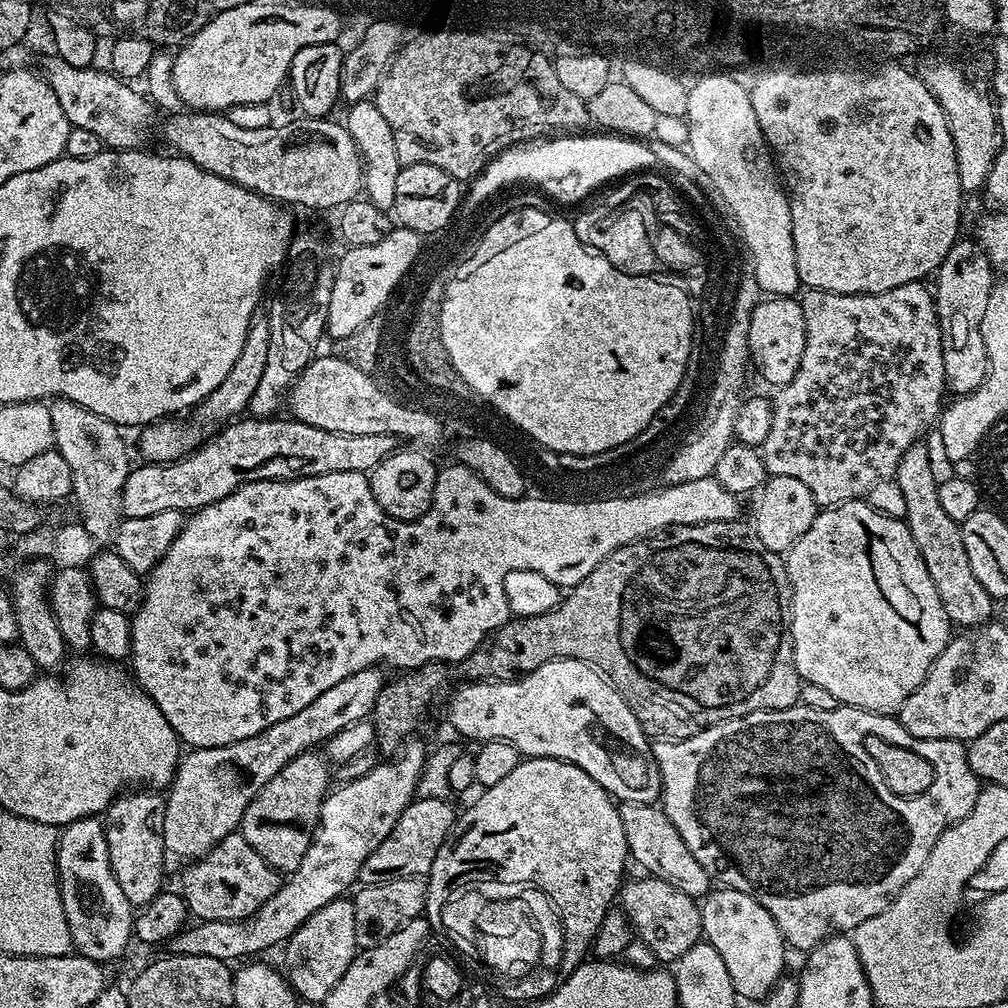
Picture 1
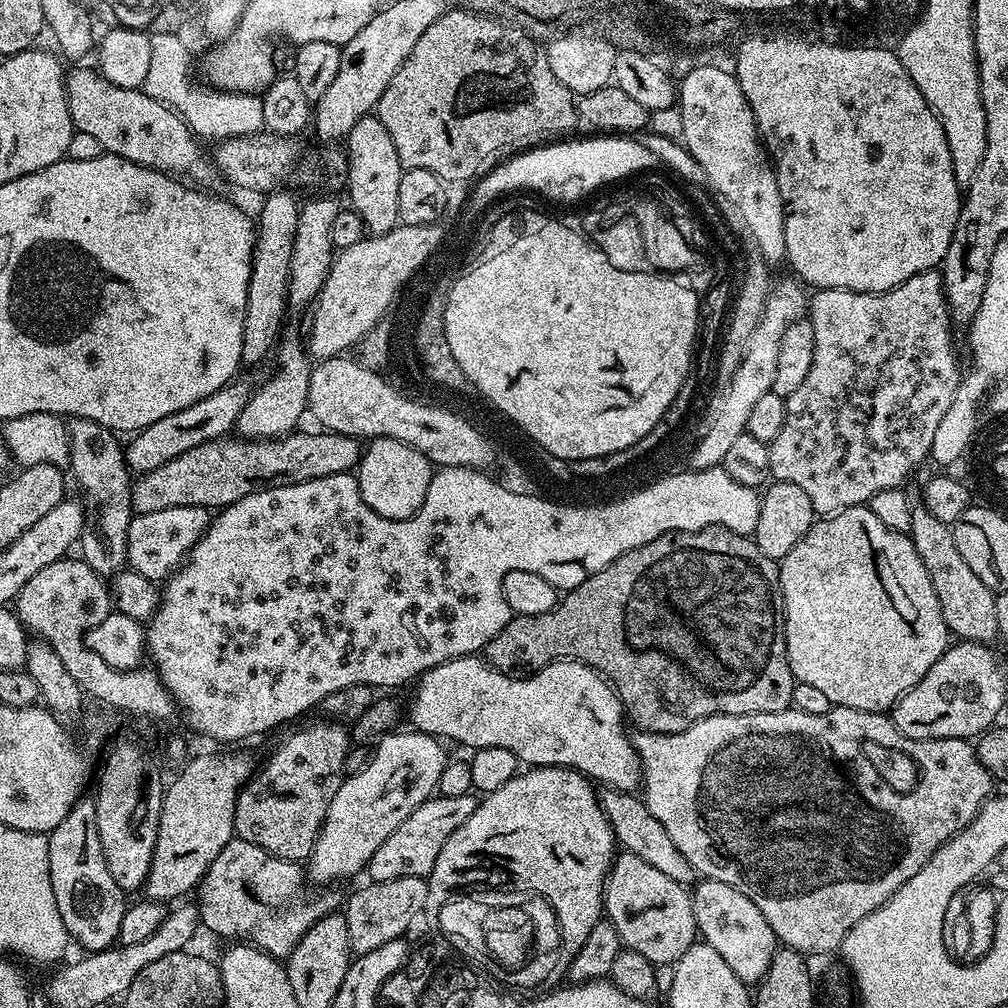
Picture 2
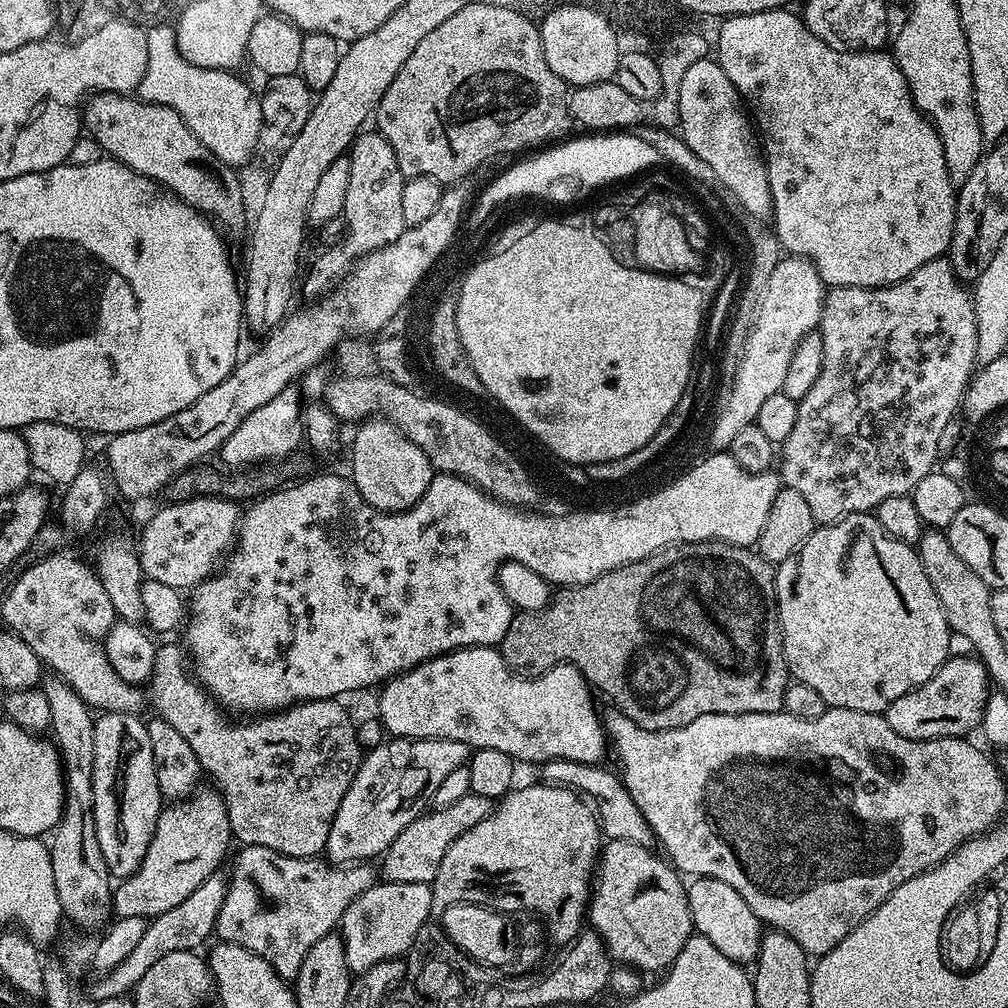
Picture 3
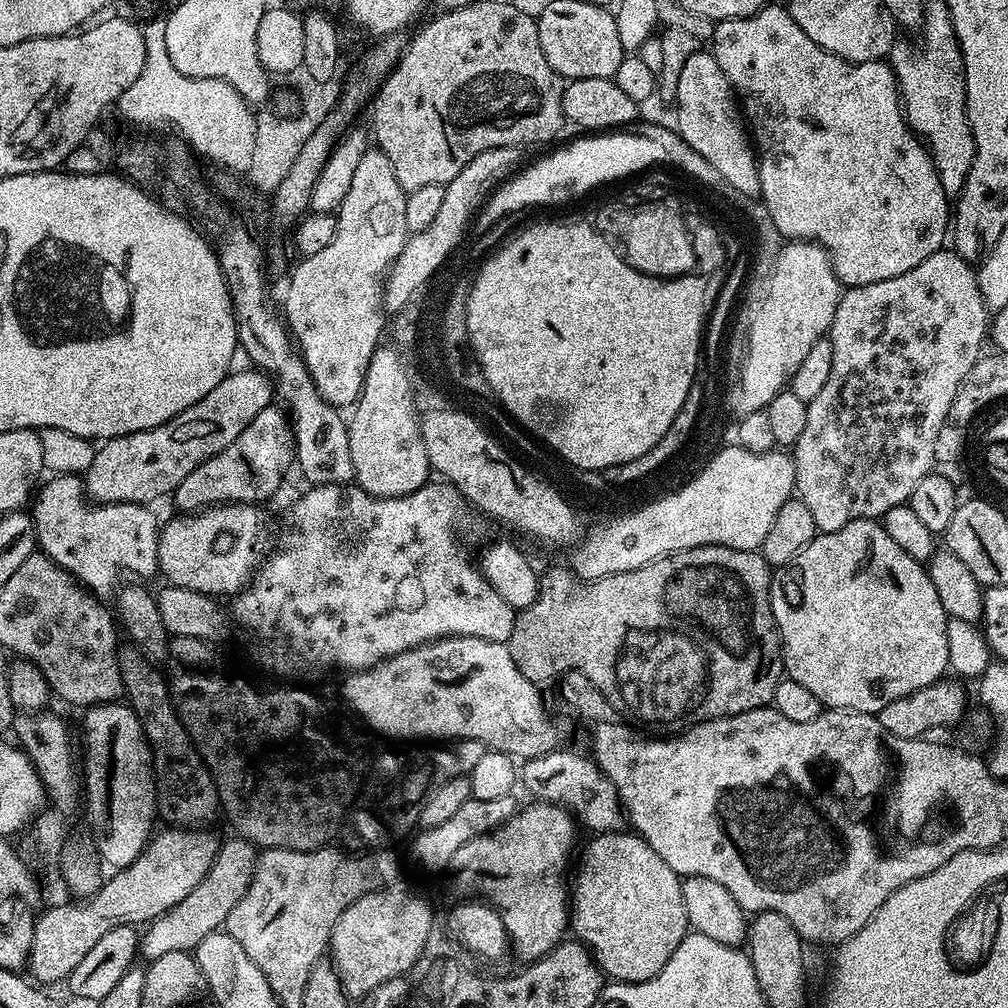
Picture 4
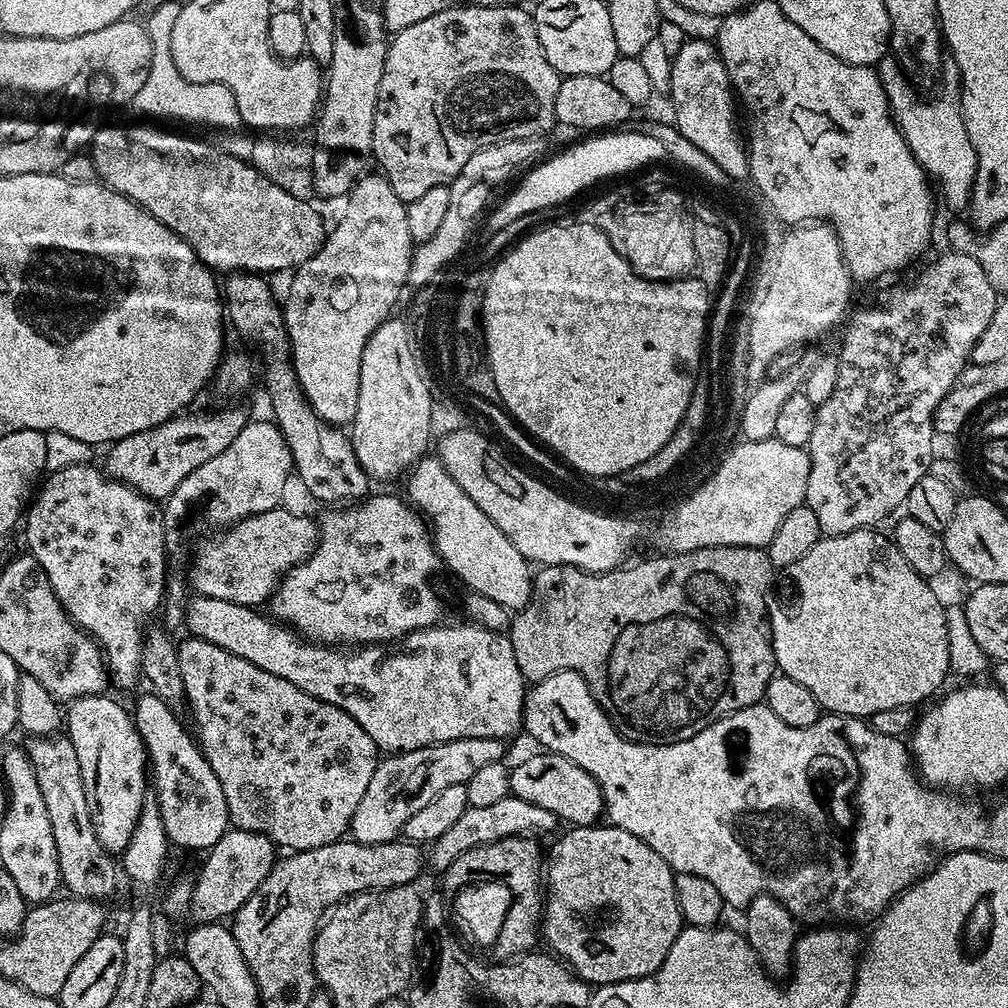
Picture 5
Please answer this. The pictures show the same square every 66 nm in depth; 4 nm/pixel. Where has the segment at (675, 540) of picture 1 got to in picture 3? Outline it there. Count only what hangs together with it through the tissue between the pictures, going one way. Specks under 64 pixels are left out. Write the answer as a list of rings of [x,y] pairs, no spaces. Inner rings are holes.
[[[703,540],[697,544],[678,544],[671,548],[662,548],[659,552],[650,554],[646,558],[642,558],[638,562],[633,564],[623,564],[621,568],[615,568],[610,570],[606,574],[602,574],[597,580],[592,580],[589,584],[578,584],[575,586],[564,586],[559,589],[560,592],[551,597],[550,603],[542,610],[537,612],[521,612],[517,611],[513,615],[512,621],[510,622],[510,630],[506,630],[504,640],[498,645],[498,651],[503,656],[504,661],[509,666],[509,669],[515,675],[521,678],[535,678],[542,675],[544,672],[548,672],[556,664],[572,664],[577,670],[584,673],[587,678],[589,685],[597,693],[600,692],[604,696],[609,696],[613,700],[615,711],[626,714],[626,718],[630,718],[636,723],[639,728],[645,728],[646,730],[654,730],[655,732],[665,732],[667,728],[677,728],[678,726],[686,726],[690,722],[694,722],[694,718],[698,718],[702,714],[746,714],[747,712],[778,712],[783,709],[784,706],[784,695],[788,689],[790,683],[790,673],[788,670],[788,663],[784,657],[784,639],[782,638],[782,630],[780,629],[780,622],[776,614],[776,573],[773,565],[769,564],[768,561],[760,557],[759,551],[749,550],[747,547],[739,544],[727,544],[721,540]]]

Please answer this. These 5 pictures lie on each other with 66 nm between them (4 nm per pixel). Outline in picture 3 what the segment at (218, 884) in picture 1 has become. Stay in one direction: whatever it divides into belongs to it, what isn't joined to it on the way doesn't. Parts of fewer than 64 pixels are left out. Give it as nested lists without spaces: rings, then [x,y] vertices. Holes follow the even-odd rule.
[[[253,844],[239,850],[241,852],[232,864],[232,876],[230,872],[227,877],[228,889],[224,901],[216,915],[215,935],[225,944],[237,944],[258,954],[282,979],[289,982],[295,981],[298,970],[302,970],[302,962],[306,954],[310,954],[310,946],[339,925],[350,902],[354,902],[358,894],[366,894],[370,886],[378,883],[377,869],[375,872],[368,862],[337,866],[324,858],[294,858]]]

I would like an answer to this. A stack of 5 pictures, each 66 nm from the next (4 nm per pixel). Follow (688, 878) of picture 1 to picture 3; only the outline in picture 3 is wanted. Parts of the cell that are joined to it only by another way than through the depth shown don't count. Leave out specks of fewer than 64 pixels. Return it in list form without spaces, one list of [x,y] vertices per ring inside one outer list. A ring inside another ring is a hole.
[[[545,760],[539,769],[539,779],[546,784],[553,784],[559,788],[570,788],[585,801],[590,802],[594,815],[600,825],[600,831],[608,840],[625,840],[634,842],[634,846],[652,848],[654,837],[646,818],[624,789],[624,781],[615,771],[604,768],[600,764],[583,764],[569,760]]]

